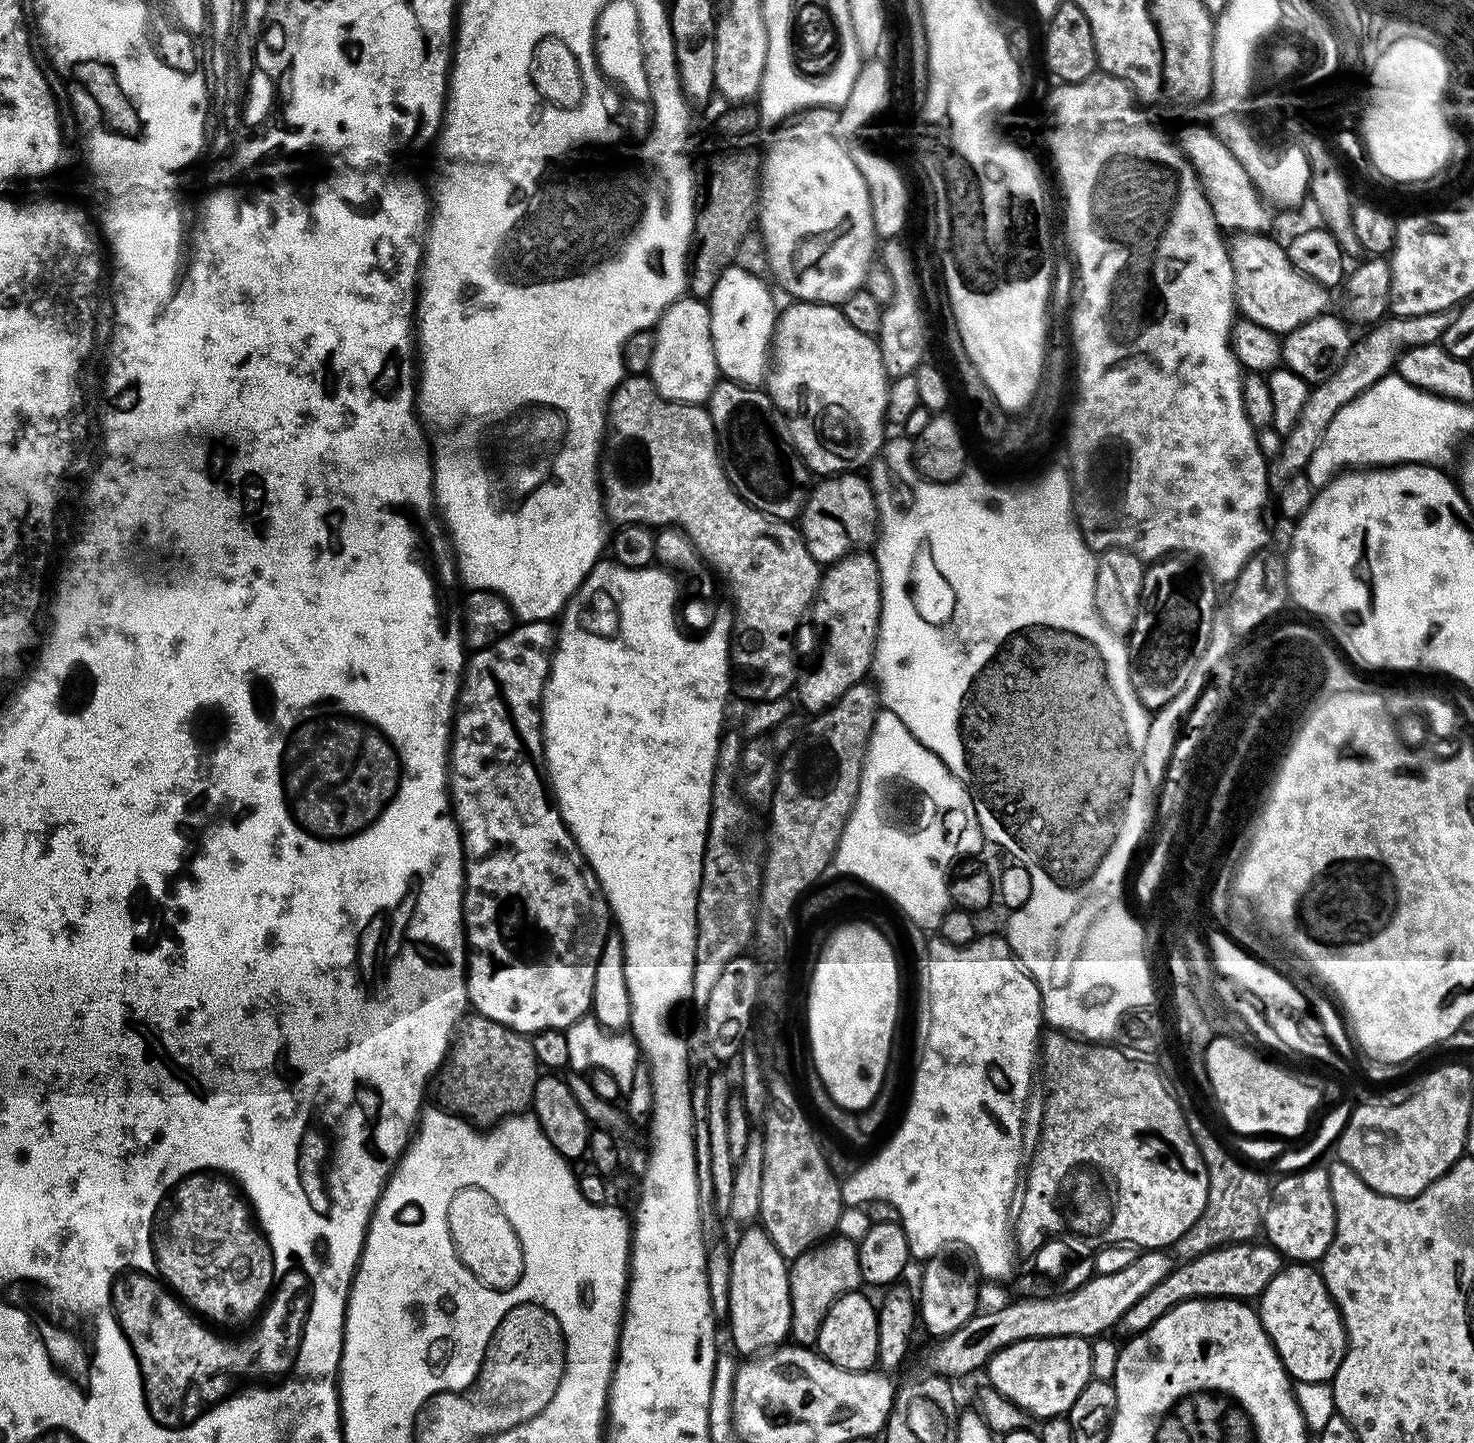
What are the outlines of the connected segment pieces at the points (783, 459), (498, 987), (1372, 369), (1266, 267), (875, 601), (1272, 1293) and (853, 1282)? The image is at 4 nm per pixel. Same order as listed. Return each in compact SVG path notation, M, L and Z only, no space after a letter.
M727 378L717 379L706 407L712 416L720 462L732 489L750 506L775 520L795 521L804 512L814 484L808 465L788 435L783 412L763 387L740 384Z
M530 620L513 627L498 642L489 648L475 649L467 657L460 695L456 697L454 719L450 725L450 747L448 750L448 783L450 803L460 829L464 845L464 923L466 933L466 983L469 1005L479 1015L504 1024L515 1032L537 1034L548 1029L565 1030L576 1020L589 1015L592 1007L594 974L600 965L600 952L610 935L610 905L604 899L596 871L588 864L584 852L564 824L560 809L550 795L550 784L546 779L544 762L544 738L542 735L542 701L544 688L548 684L548 673L552 670L552 654L556 646L557 629L547 620Z
M1447 308L1441 312L1430 314L1418 314L1417 316L1397 316L1385 318L1375 326L1369 327L1364 337L1353 343L1348 356L1330 378L1326 378L1320 384L1315 385L1308 394L1306 405L1302 408L1302 414L1296 420L1296 425L1285 435L1283 448L1278 452L1269 465L1269 481L1276 486L1284 484L1289 477L1303 471L1312 460L1314 450L1321 444L1325 437L1326 427L1344 405L1364 393L1370 386L1379 384L1380 380L1389 375L1396 367L1396 361L1400 359L1401 352L1407 352L1410 348L1426 346L1443 341L1446 334L1446 326L1454 322L1456 308Z
M1237 233L1229 243L1236 283L1236 303L1243 319L1258 322L1266 330L1287 334L1316 316L1325 315L1329 289L1302 274L1290 262L1287 249L1263 233Z
M857 550L851 556L843 556L836 563L827 565L820 578L820 589L810 608L810 616L816 623L816 636L820 639L820 652L812 656L808 669L799 673L794 685L795 695L800 695L800 704L811 714L819 714L832 707L850 690L850 686L861 683L869 675L872 667L872 654L880 630L880 568L871 551Z
M1292 1262L1281 1267L1274 1282L1270 1282L1259 1296L1259 1304L1262 1326L1272 1339L1289 1377L1302 1383L1329 1383L1344 1357L1346 1337L1340 1309L1332 1301L1319 1271L1304 1262Z
M828 1238L795 1257L788 1270L790 1306L792 1307L791 1339L800 1346L815 1345L818 1330L830 1306L839 1296L857 1291L861 1284L857 1241Z

